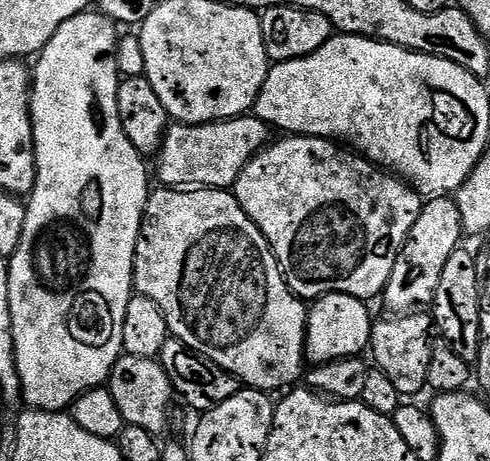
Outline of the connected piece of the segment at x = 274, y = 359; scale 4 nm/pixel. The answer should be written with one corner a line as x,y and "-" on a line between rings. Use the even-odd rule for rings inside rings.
159,189
151,191
136,242
135,293
156,304
173,339
184,342
186,348
217,368
231,372
245,387
270,394
273,388
286,390
297,385
304,369
308,308
286,285
262,231
248,218
233,191

